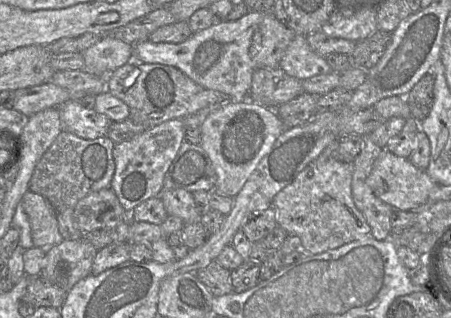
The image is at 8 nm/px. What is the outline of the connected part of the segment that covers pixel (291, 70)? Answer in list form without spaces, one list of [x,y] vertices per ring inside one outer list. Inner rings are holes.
[[[296,34],[289,44],[280,68],[289,76],[305,80],[332,71],[325,57],[316,54],[309,46],[306,35]]]

